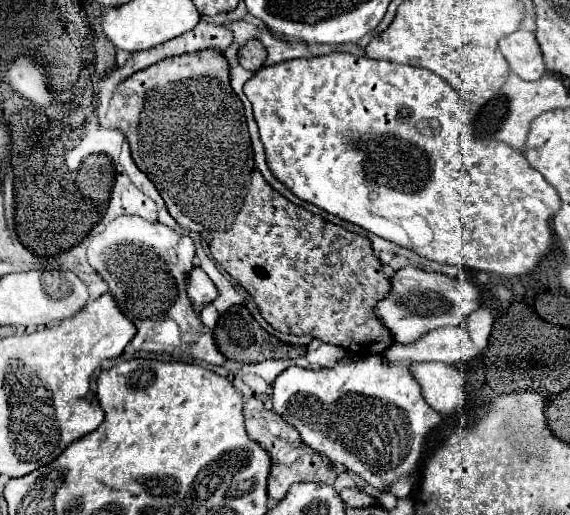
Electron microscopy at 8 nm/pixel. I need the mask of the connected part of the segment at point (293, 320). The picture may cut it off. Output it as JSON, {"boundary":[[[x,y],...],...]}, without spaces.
{"boundary":[[[222,51],[184,53],[128,77],[114,91],[108,121],[128,135],[134,163],[154,181],[176,223],[206,237],[212,257],[254,297],[262,317],[276,331],[310,335],[360,357],[392,345],[390,331],[374,315],[376,303],[390,291],[390,281],[370,241],[296,207],[266,183],[254,165],[244,107],[230,87],[230,63]]]}

